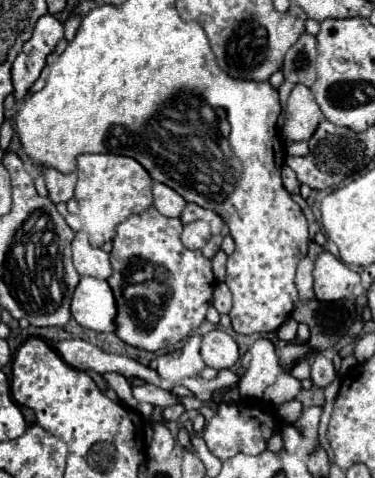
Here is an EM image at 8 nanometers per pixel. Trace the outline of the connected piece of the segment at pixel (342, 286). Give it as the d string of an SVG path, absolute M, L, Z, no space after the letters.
M323 251L315 259L313 279L315 279L315 297L319 301L337 301L353 291L353 287L359 283L359 273L351 271L343 261Z

